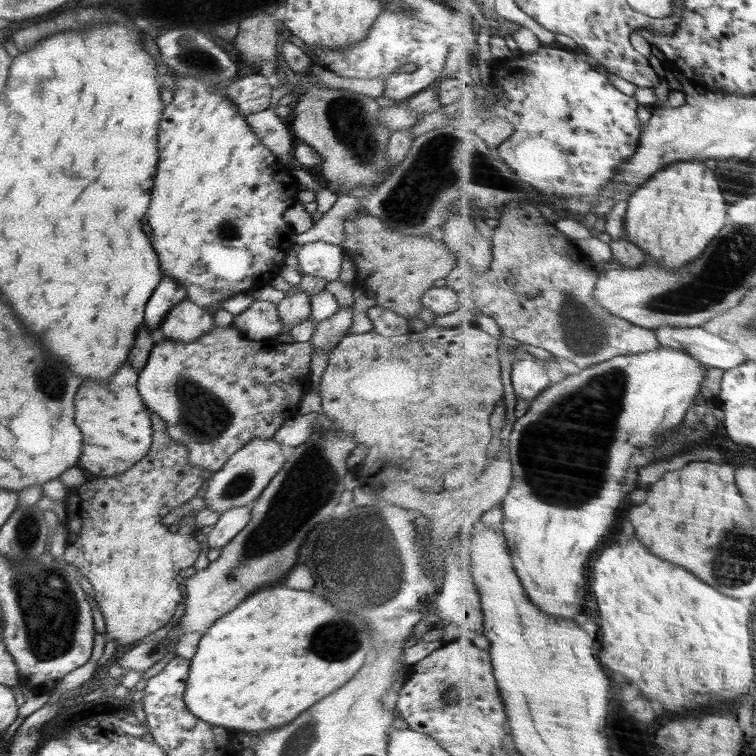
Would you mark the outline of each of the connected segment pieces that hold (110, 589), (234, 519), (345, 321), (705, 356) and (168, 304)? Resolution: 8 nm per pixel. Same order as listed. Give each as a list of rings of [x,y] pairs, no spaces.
[[[147,408],[149,412],[151,423],[152,423],[152,442],[150,445],[150,450],[148,454],[138,461],[134,466],[130,467],[128,470],[116,474],[114,476],[89,476],[86,483],[79,485],[74,489],[69,489],[69,493],[66,497],[66,517],[63,519],[67,527],[67,547],[65,548],[65,553],[62,555],[62,559],[70,564],[73,564],[83,576],[86,576],[92,584],[97,596],[95,600],[98,603],[99,609],[101,610],[104,620],[106,634],[108,635],[107,640],[116,640],[118,645],[128,645],[133,642],[144,639],[150,634],[158,634],[164,632],[169,626],[174,622],[175,618],[178,616],[181,610],[181,606],[184,602],[184,589],[178,581],[176,581],[176,576],[181,572],[192,572],[192,567],[196,558],[200,556],[200,544],[193,537],[194,533],[200,529],[196,528],[195,515],[198,511],[192,511],[189,515],[184,515],[182,519],[175,525],[175,528],[166,527],[166,525],[158,524],[160,522],[160,510],[162,508],[170,508],[170,512],[176,512],[177,508],[180,508],[185,502],[188,502],[191,498],[197,496],[199,490],[205,487],[207,476],[209,473],[203,468],[198,468],[197,466],[192,466],[189,464],[188,460],[188,449],[183,444],[178,444],[172,441],[168,434],[166,433],[166,422],[158,416],[155,412],[152,412]]]
[[[252,504],[235,506],[220,514],[218,521],[207,529],[209,548],[222,548],[233,536],[240,532],[251,519]]]
[[[353,307],[346,311],[340,309],[336,314],[326,320],[322,320],[316,324],[315,330],[311,337],[313,350],[330,350],[327,359],[333,348],[341,341],[352,324]]]
[[[661,326],[656,329],[658,340],[661,341],[661,346],[669,346],[670,348],[677,348],[680,350],[688,350],[689,353],[698,360],[701,360],[704,364],[710,366],[722,368],[724,370],[730,370],[738,368],[746,362],[750,361],[746,356],[746,353],[741,349],[740,345],[736,345],[730,342],[723,336],[714,334],[709,330],[702,327],[673,327],[673,326]]]
[[[163,276],[158,288],[152,292],[152,296],[146,304],[144,324],[147,324],[150,334],[159,334],[159,326],[162,324],[165,314],[168,314],[177,303],[187,298],[186,289],[178,280],[174,280],[171,276]]]

